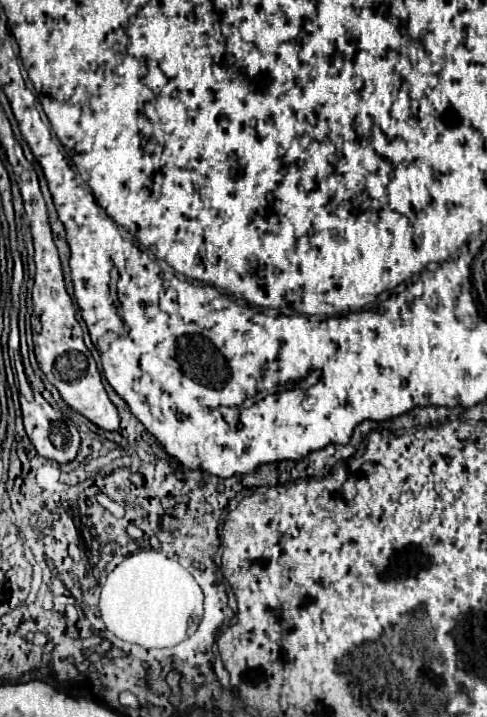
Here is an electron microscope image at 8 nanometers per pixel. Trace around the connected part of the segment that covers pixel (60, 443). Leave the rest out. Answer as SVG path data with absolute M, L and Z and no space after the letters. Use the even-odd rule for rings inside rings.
M33 392L33 400L31 402L25 400L25 398L21 400L21 416L23 416L25 432L27 432L29 440L33 442L33 446L35 446L39 456L55 460L59 464L67 464L77 456L79 442L81 442L77 428L73 426L73 422L69 418L63 416L61 410L55 410L39 392Z

